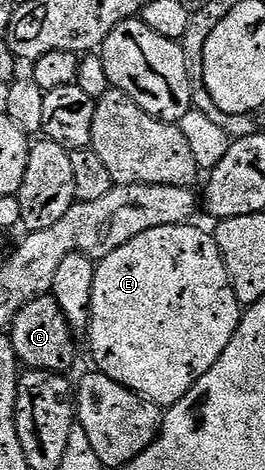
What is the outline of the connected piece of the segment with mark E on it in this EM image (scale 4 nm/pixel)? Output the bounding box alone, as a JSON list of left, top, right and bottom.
[88,223,244,409]

